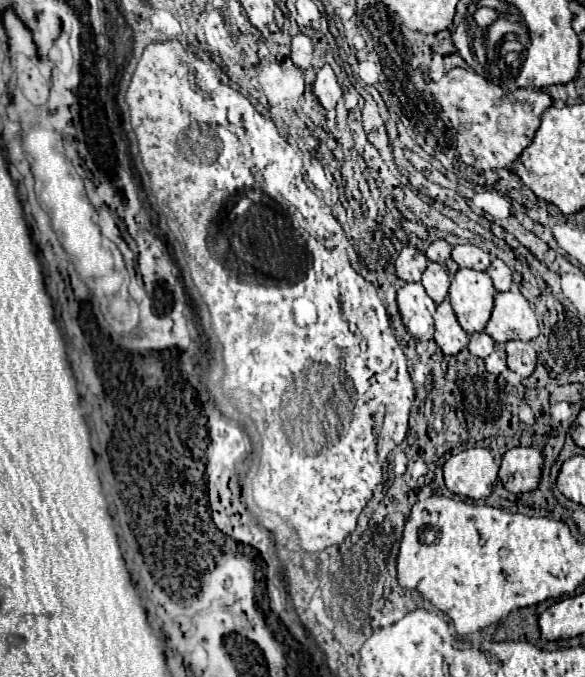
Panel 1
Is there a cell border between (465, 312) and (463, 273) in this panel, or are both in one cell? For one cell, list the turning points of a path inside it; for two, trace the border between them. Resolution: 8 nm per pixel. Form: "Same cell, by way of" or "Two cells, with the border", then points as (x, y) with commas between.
Same cell, by way of (466, 293)

